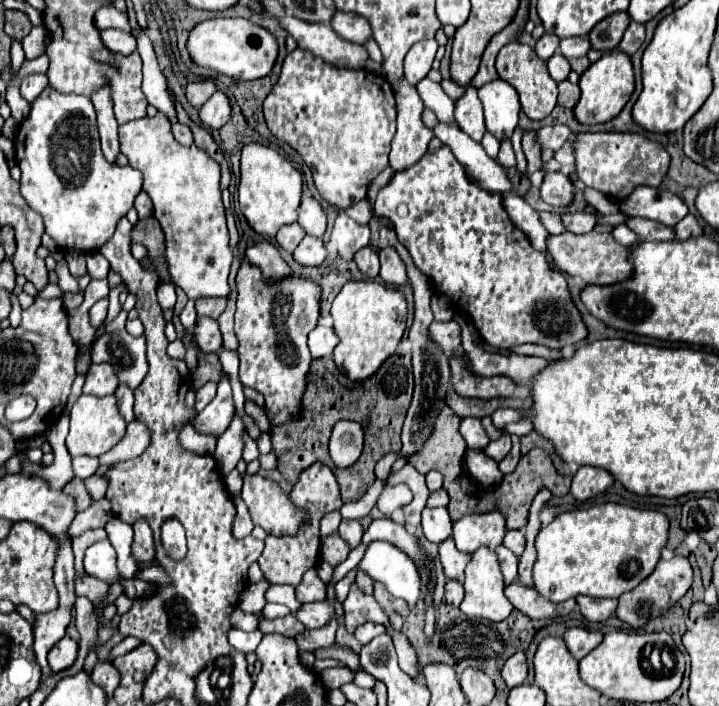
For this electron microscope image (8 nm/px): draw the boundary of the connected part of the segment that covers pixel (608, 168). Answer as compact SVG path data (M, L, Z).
M581 133L575 141L577 175L587 185L613 199L625 201L637 185L659 187L669 169L667 149L639 133Z

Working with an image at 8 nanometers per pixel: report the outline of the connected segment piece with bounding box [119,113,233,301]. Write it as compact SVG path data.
M163 113L119 125L119 145L121 145L121 153L129 159L129 165L143 173L143 191L151 197L153 217L159 221L165 235L163 257L165 257L169 281L181 287L185 295L193 301L199 297L227 297L229 295L227 277L229 277L233 251L229 249L229 233L225 225L217 161L213 161L213 157L207 157L207 153L203 149L197 149L197 145L185 147L177 143L173 139L169 119Z

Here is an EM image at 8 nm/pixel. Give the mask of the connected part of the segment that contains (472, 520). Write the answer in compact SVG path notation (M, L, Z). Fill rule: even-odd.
M499 511L465 515L453 523L453 539L459 551L473 553L479 547L495 549L503 543L505 537L505 517Z

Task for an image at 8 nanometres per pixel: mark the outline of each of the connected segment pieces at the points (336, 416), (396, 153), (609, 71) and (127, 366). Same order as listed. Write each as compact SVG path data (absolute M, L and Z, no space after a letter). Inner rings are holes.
M409 343L399 345L397 353L393 357L389 357L379 367L379 371L365 381L351 381L351 379L343 377L331 363L331 359L313 361L309 385L303 395L303 409L305 409L303 417L297 421L291 421L287 425L281 425L283 427L281 431L277 431L277 427L273 427L273 453L281 459L279 471L283 473L286 480L295 484L299 473L320 461L325 463L337 477L339 487L341 487L341 497L345 503L361 497L367 491L367 487L373 485L373 481L375 481L375 473L373 473L375 463L383 455L387 455L391 451L397 453L401 449L399 433L401 433L401 425L403 425L407 407L411 403L411 395L413 395L413 373L411 373ZM341 419L357 421L365 429L363 453L361 453L359 461L353 463L349 469L337 469L331 461L329 449L327 449L329 433L331 433L333 425Z
M399 81L393 85L393 91L397 101L397 133L391 147L389 165L395 171L401 171L423 157L433 138L433 131L421 121L423 101L417 89L405 81Z
M619 49L605 53L597 63L593 63L581 75L579 87L581 87L581 99L579 99L577 107L573 109L579 123L597 125L597 123L605 123L605 121L617 117L635 91L635 73L633 73L631 57L627 53L621 53Z
M127 331L103 333L93 343L93 363L111 363L119 381L135 389L147 373L145 337L133 337Z

